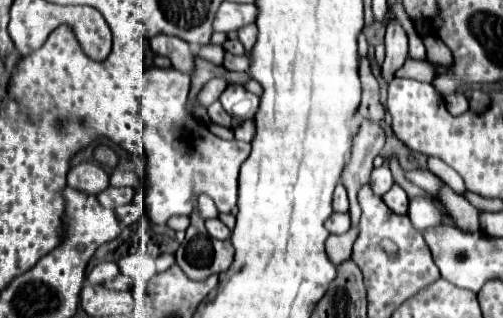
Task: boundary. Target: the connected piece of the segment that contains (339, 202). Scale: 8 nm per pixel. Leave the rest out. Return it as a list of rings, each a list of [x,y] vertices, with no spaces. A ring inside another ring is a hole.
[[[341,183],[335,187],[335,193],[333,193],[333,209],[339,211],[339,213],[347,213],[349,211],[347,191],[345,191],[345,187]]]

